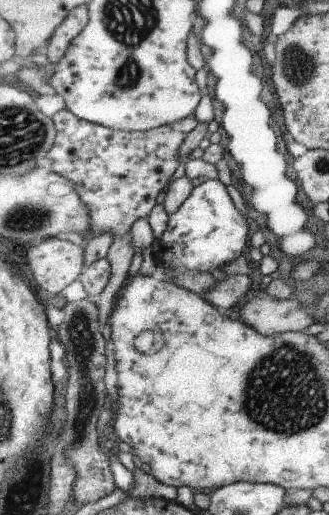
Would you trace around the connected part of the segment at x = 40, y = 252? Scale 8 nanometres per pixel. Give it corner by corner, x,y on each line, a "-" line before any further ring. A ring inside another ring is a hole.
51,238
30,246
27,262
33,279
47,295
62,293
82,274
84,244

